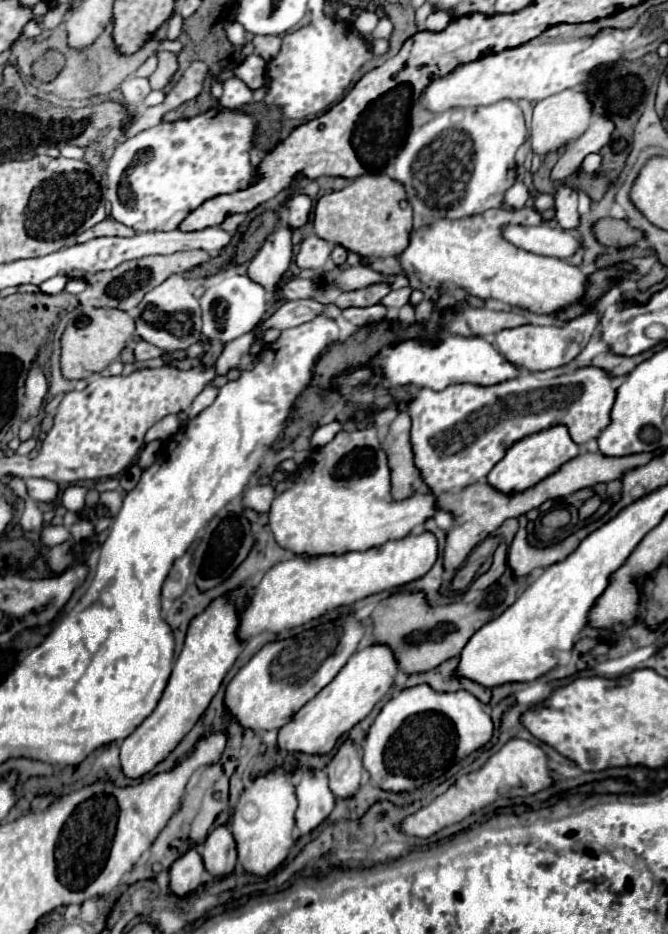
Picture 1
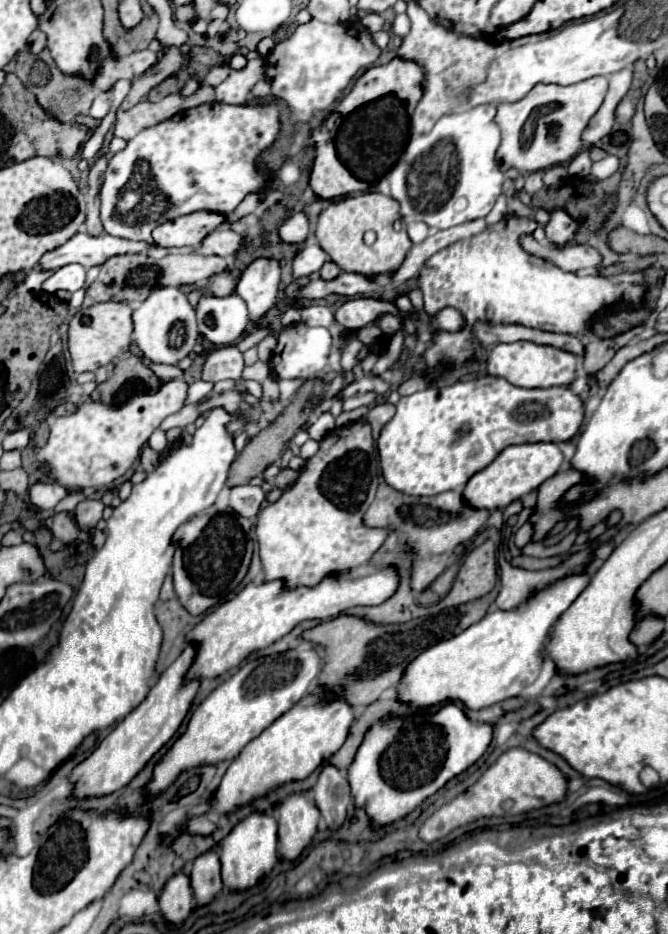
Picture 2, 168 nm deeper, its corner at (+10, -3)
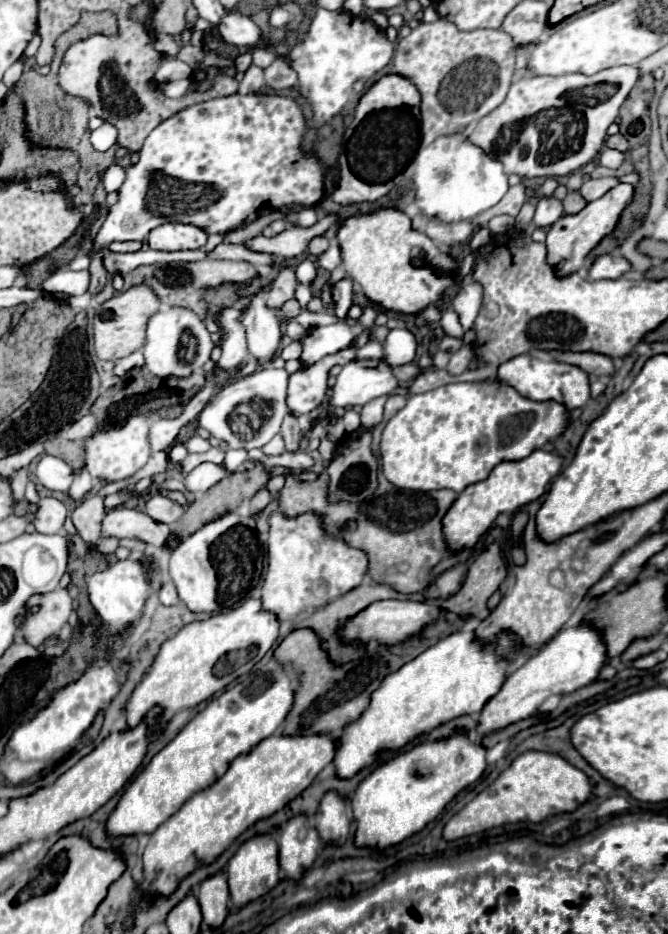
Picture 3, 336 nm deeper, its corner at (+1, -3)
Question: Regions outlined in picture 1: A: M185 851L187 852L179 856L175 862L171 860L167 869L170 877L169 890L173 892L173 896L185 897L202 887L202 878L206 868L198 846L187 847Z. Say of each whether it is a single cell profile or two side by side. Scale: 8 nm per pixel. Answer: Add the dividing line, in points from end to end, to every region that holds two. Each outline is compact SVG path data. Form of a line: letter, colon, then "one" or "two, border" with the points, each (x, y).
A: one

